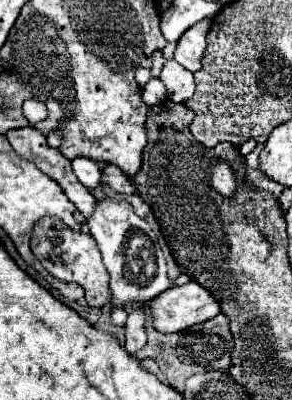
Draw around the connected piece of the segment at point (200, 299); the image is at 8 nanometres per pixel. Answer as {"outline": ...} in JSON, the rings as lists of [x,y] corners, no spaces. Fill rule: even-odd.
{"outline":[[[199,282],[175,286],[151,300],[153,326],[161,334],[181,332],[197,322],[205,322],[221,312],[219,302]]]}

